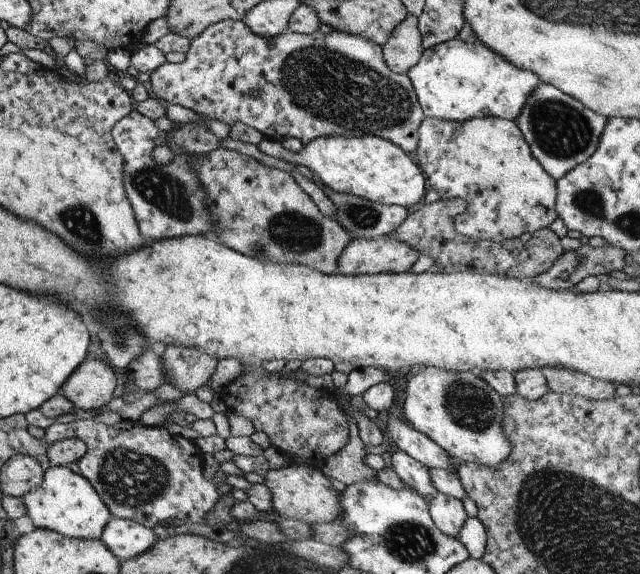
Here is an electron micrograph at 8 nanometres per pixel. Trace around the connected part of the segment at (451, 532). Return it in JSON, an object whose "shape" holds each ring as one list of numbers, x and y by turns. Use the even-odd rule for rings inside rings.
{"shape":[[437,492,435,496,428,499,429,516,433,524,449,538,456,538,459,529,463,526,467,518,467,512,463,508,461,501,453,496,445,496]]}

